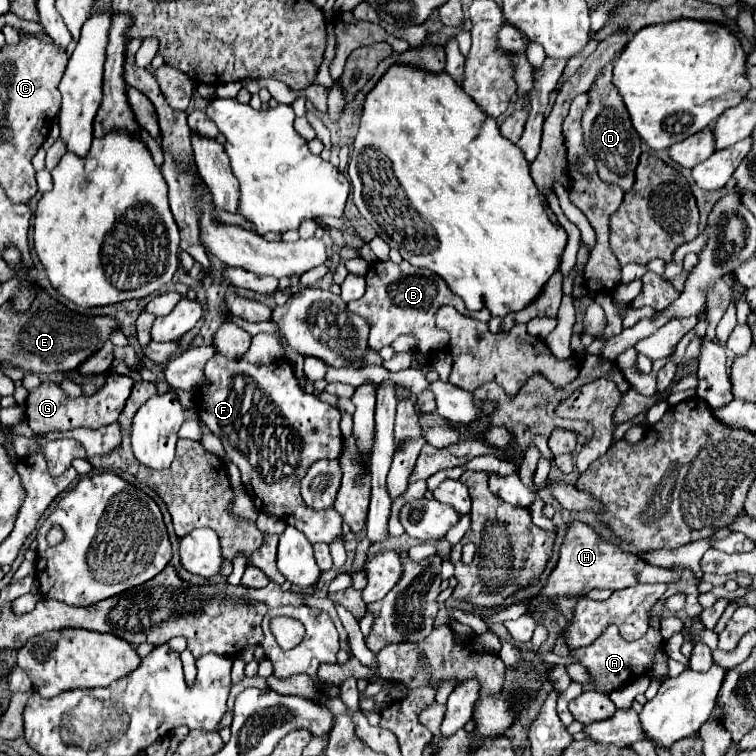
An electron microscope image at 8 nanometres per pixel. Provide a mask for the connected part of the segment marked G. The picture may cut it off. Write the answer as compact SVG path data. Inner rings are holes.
M110 374L106 384L102 386L102 390L98 390L92 396L78 396L78 398L68 398L58 382L50 382L44 380L38 388L34 388L28 398L26 398L26 420L28 426L34 430L34 434L48 434L48 430L72 430L78 426L88 426L88 428L100 428L106 424L112 424L118 420L130 390L132 390L134 382L130 376L124 374Z

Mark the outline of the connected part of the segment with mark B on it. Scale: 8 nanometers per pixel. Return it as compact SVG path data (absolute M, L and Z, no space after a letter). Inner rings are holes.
M392 260L386 262L374 262L368 270L368 286L366 294L360 300L348 302L348 310L368 318L372 322L372 334L370 334L370 346L372 350L380 350L384 346L390 346L400 334L410 334L416 338L416 350L424 358L432 358L438 350L448 350L448 338L446 334L436 326L436 310L442 306L454 306L460 314L476 318L476 320L490 320L490 312L486 308L472 312L452 294L446 286L446 282L432 274L430 270L416 268L408 262L394 264Z

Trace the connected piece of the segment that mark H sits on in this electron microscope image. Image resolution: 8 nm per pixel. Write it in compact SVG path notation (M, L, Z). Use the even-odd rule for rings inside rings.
M572 522L566 532L566 542L560 548L560 560L554 572L548 578L548 584L542 588L542 596L580 596L590 592L592 588L610 588L610 590L622 590L636 584L654 584L664 582L672 584L680 580L680 574L672 568L656 568L630 552L620 550L618 546L604 542L594 530L582 522Z

